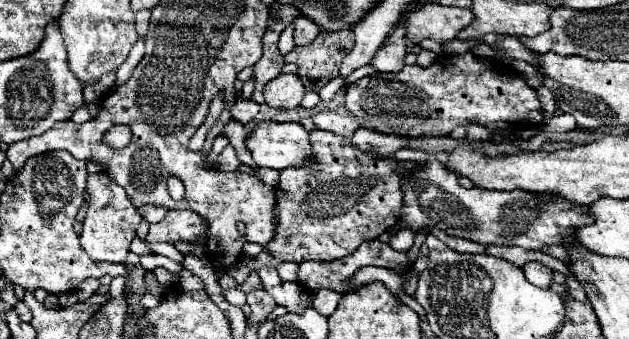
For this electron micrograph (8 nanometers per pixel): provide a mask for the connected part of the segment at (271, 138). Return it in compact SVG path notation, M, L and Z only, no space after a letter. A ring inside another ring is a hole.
M260 122L246 140L248 150L258 166L284 170L308 166L312 158L310 134L302 124Z

